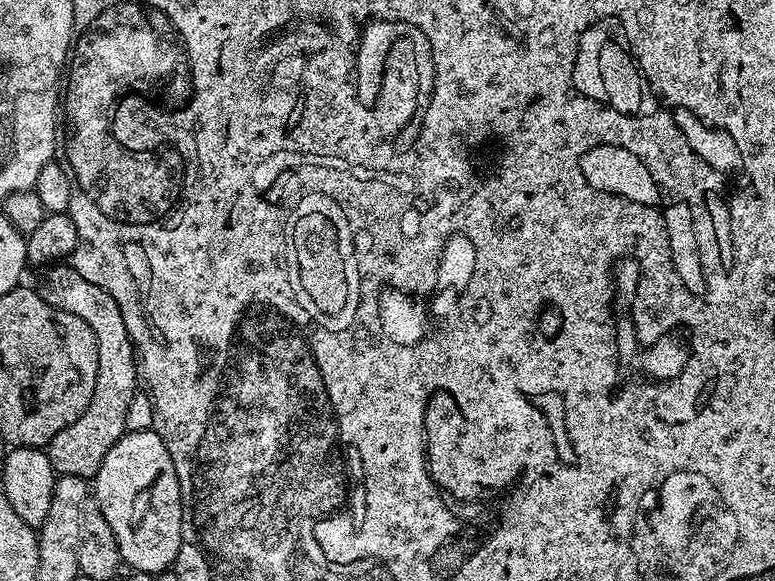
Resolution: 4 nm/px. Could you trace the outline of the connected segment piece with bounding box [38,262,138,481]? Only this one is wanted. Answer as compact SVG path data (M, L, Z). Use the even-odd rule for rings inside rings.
M64 262L52 264L44 273L44 281L38 284L40 297L50 306L66 310L66 314L78 314L78 318L94 330L94 338L98 342L98 378L94 378L94 398L90 398L90 406L86 406L82 418L78 418L78 422L70 422L66 430L54 434L46 449L50 466L57 477L77 476L91 481L102 466L102 458L110 454L110 446L124 436L126 409L130 407L130 398L134 398L138 390L136 347L132 345L130 330L126 330L122 310L118 310L118 302L114 302L102 286L86 282L76 268Z

